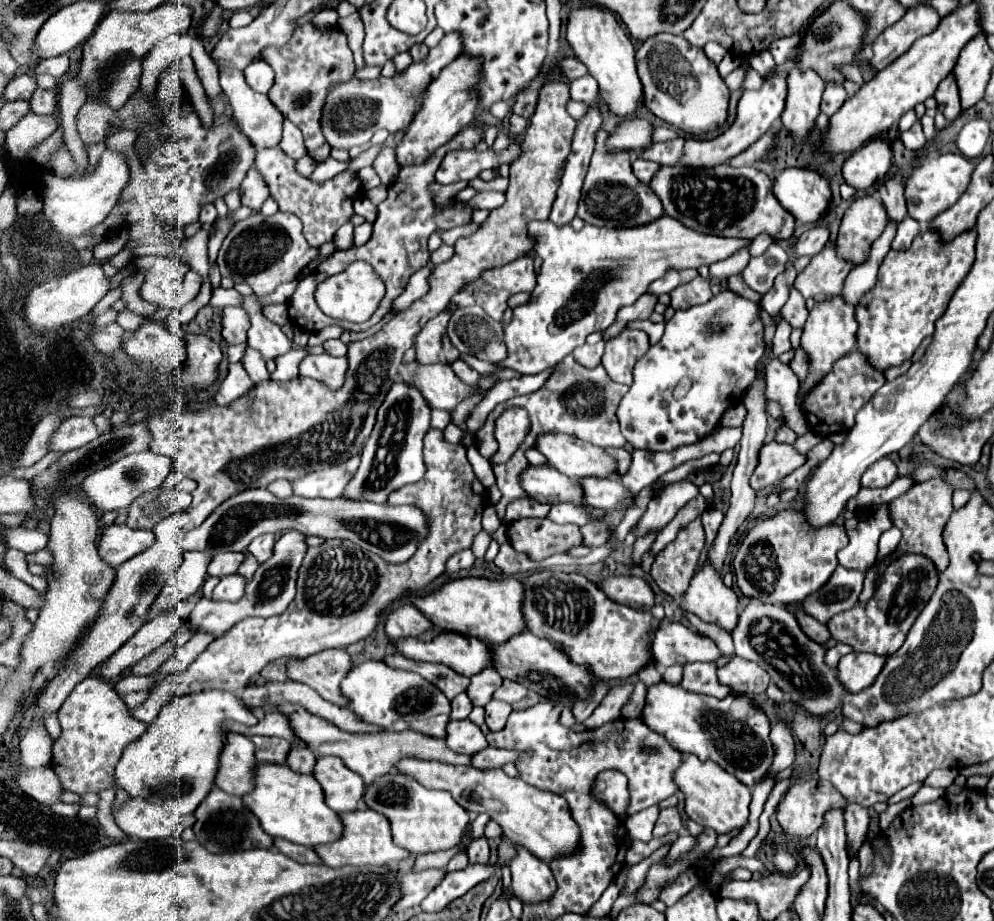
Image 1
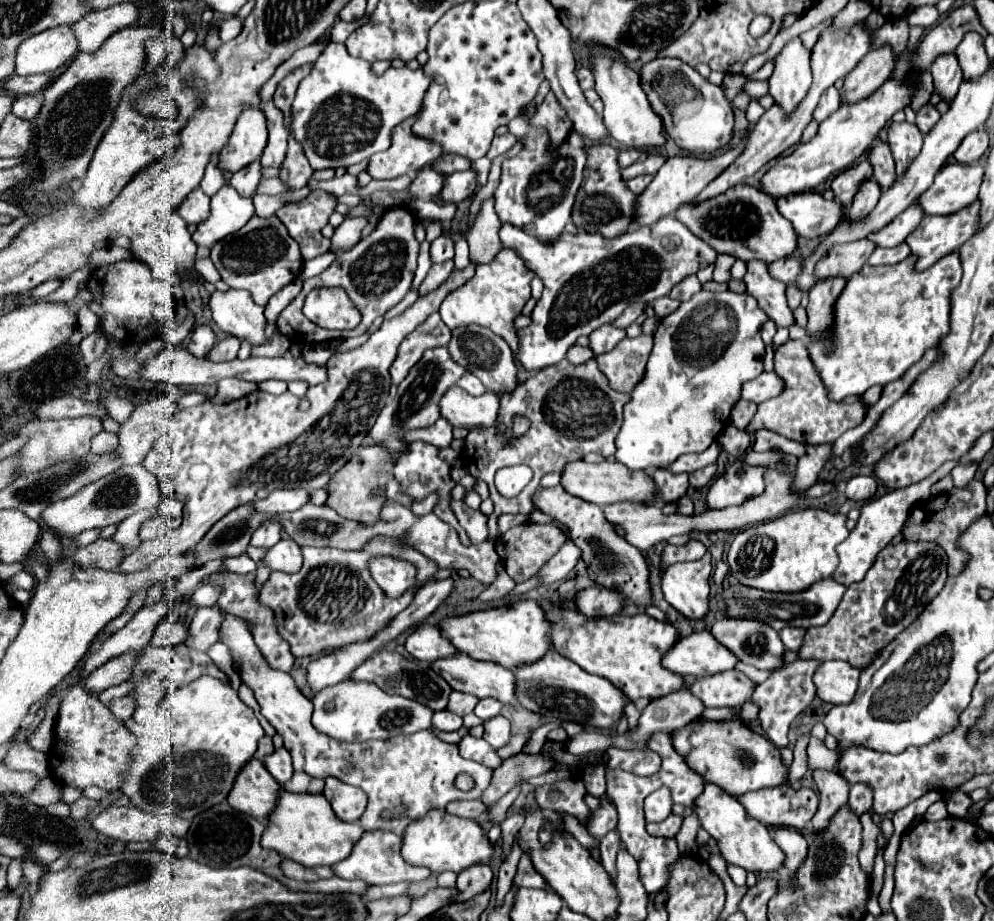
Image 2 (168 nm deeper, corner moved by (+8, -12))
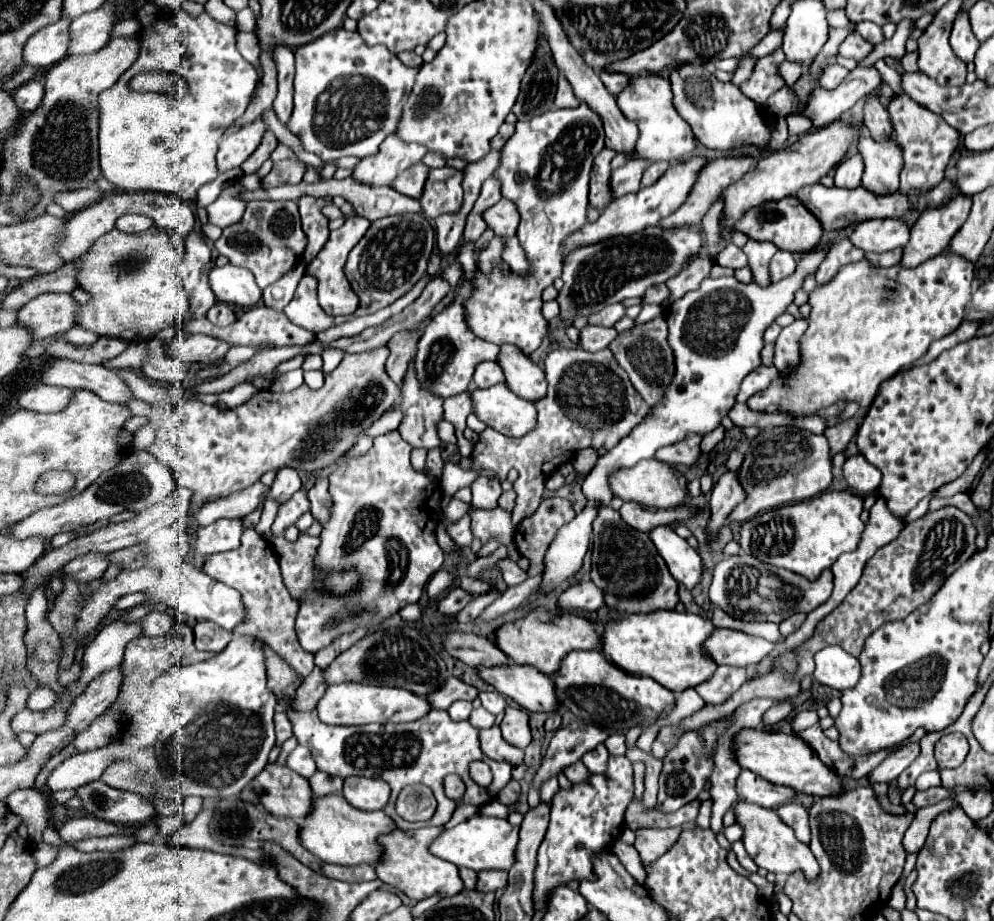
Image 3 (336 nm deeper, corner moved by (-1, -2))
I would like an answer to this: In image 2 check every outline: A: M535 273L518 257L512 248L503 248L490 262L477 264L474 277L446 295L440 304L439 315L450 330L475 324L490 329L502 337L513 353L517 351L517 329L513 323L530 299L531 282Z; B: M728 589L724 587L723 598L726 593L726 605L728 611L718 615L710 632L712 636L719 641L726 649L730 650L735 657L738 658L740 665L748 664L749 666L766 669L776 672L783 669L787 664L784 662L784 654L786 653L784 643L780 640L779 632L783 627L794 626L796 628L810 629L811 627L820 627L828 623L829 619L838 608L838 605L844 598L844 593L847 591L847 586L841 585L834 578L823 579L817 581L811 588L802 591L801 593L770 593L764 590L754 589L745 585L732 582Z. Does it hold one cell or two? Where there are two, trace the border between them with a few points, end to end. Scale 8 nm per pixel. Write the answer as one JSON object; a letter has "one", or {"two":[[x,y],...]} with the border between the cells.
{"A":"one","B":{"two":[[725,614],[762,620],[779,631]]}}

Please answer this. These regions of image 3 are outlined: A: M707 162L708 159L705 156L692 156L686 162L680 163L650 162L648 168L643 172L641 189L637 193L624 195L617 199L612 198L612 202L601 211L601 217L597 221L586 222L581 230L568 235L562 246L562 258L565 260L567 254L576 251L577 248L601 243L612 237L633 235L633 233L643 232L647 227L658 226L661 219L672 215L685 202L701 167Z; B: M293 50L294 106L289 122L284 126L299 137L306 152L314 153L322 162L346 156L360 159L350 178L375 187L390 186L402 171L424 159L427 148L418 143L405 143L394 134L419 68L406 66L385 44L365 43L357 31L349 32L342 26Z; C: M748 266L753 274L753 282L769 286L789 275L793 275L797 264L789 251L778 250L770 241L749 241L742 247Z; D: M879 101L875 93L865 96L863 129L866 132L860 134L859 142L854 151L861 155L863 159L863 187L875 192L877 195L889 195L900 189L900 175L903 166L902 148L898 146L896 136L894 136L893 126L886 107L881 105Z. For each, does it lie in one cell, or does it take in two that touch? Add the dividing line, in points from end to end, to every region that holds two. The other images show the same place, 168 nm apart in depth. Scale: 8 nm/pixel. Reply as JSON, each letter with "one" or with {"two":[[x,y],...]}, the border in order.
{"A":{"two":[[671,163],[656,181],[648,186],[641,186]]},"B":{"two":[[393,134],[390,133],[380,143],[374,153],[360,159]]},"C":{"two":[[778,250],[771,257],[767,268],[770,283]]},"D":{"two":[[865,132],[874,139],[885,139],[893,134]]}}

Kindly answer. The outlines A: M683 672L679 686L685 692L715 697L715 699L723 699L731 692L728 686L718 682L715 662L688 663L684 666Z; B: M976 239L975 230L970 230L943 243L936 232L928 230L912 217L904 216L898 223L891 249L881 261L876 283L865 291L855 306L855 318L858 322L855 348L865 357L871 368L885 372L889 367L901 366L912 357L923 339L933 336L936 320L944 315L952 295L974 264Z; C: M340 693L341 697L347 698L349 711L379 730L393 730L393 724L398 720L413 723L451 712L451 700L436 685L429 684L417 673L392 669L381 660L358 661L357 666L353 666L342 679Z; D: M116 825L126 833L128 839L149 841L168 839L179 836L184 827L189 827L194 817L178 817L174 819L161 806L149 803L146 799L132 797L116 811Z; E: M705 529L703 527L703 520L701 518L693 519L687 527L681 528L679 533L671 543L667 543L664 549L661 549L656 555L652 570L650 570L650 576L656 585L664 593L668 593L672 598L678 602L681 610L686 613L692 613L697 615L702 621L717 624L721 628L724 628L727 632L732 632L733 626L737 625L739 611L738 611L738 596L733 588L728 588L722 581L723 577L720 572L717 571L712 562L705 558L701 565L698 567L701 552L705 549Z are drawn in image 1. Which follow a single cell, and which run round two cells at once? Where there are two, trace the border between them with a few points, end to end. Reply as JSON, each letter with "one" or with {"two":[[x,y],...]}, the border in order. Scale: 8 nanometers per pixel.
{"A":"one","B":{"two":[[924,227],[915,236],[908,248],[891,248]]},"C":"one","D":"one","E":{"two":[[698,567],[689,578],[678,603]]}}

